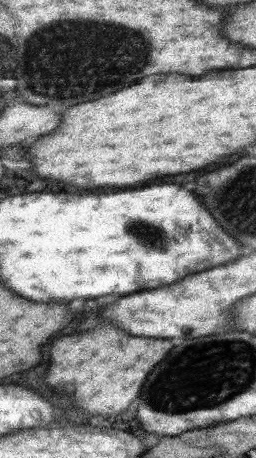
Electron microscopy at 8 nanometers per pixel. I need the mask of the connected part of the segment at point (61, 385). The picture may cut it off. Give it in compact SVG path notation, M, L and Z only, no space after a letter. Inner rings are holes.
M106 324L94 328L90 334L76 334L60 338L50 354L54 370L50 376L70 376L70 378L48 378L50 388L56 394L64 394L72 400L72 406L88 414L102 414L112 416L128 408L128 404L140 392L140 386L148 372L172 350L170 340L154 340L154 338L136 338L122 332L114 324ZM92 346L94 346L94 360L92 360ZM122 346L122 352L120 352Z

